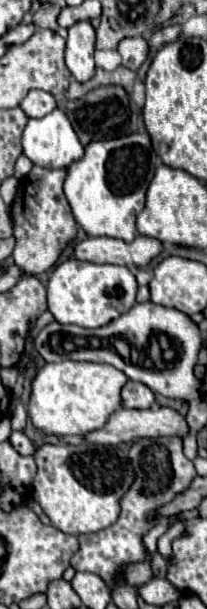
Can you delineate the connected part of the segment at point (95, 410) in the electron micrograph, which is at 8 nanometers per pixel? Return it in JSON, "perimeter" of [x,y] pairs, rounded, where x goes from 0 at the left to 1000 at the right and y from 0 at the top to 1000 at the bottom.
{"perimeter":[[[237,594],[179,608],[150,631],[150,657],[130,667],[140,686],[169,703],[246,709],[275,716],[343,713],[430,713],[517,696],[536,677],[594,667],[585,637],[614,627],[614,617],[536,598],[459,594]]]}

